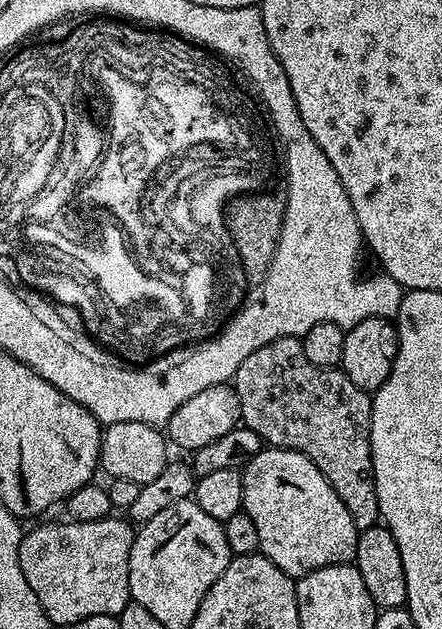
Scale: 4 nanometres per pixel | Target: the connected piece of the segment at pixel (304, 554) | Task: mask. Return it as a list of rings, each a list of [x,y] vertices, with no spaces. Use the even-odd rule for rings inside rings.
[[[283,447],[261,449],[249,463],[242,468],[244,476],[243,511],[253,519],[258,529],[260,542],[259,554],[264,555],[282,573],[299,577],[308,575],[330,565],[352,563],[356,558],[357,530],[350,513],[346,513],[346,505],[342,505],[342,497],[330,489],[330,481],[322,477],[318,465],[297,451],[285,451]]]

